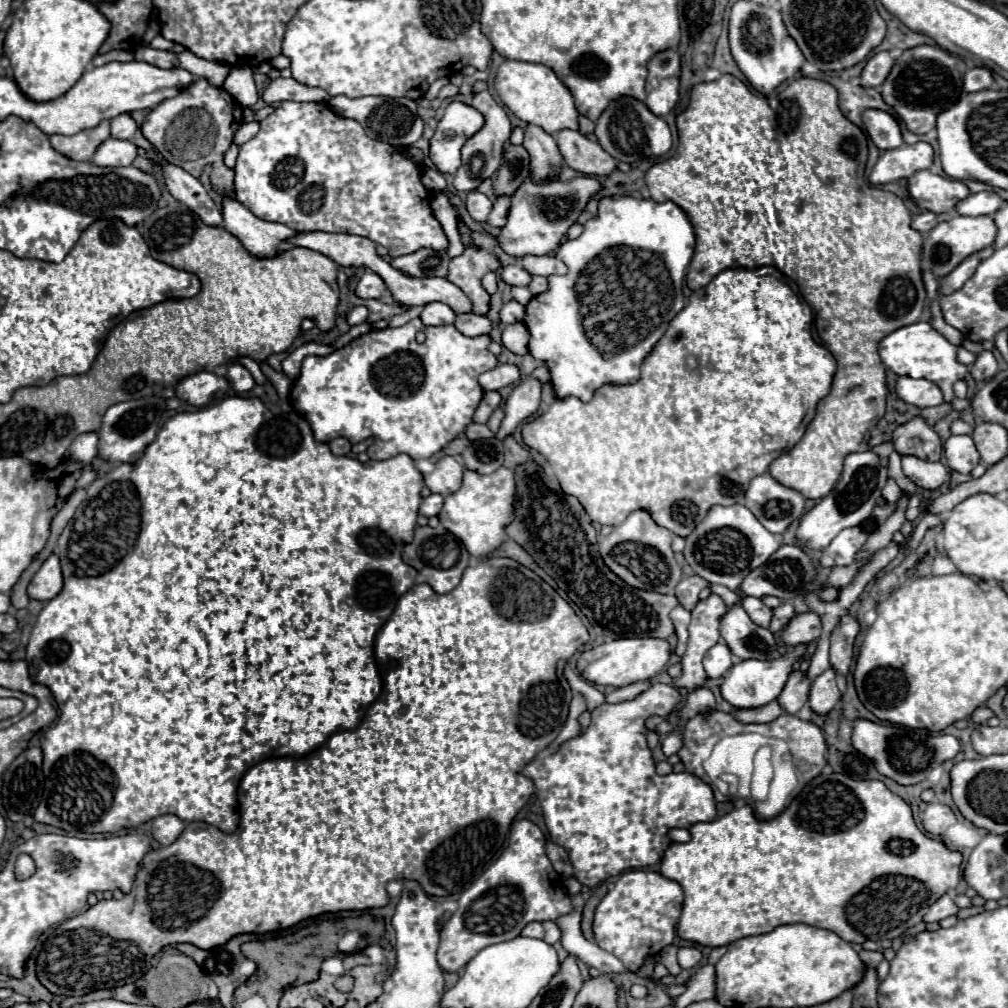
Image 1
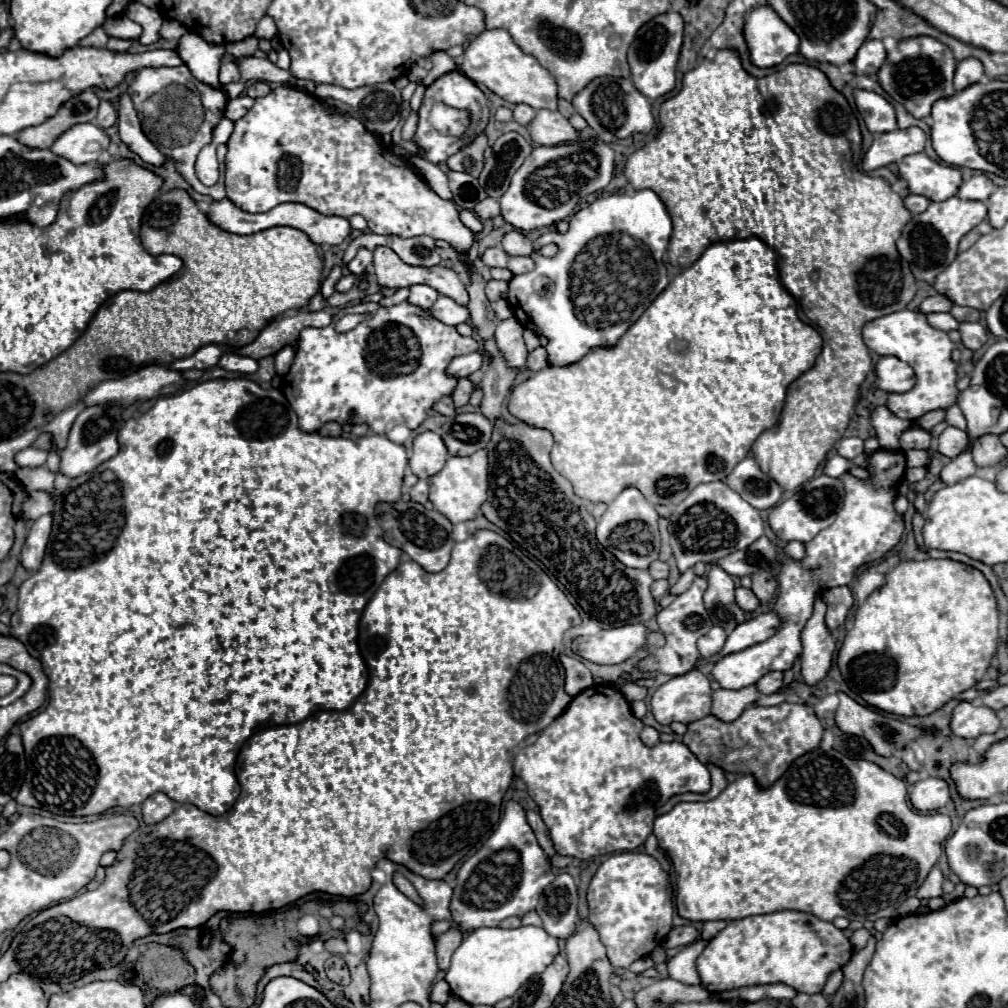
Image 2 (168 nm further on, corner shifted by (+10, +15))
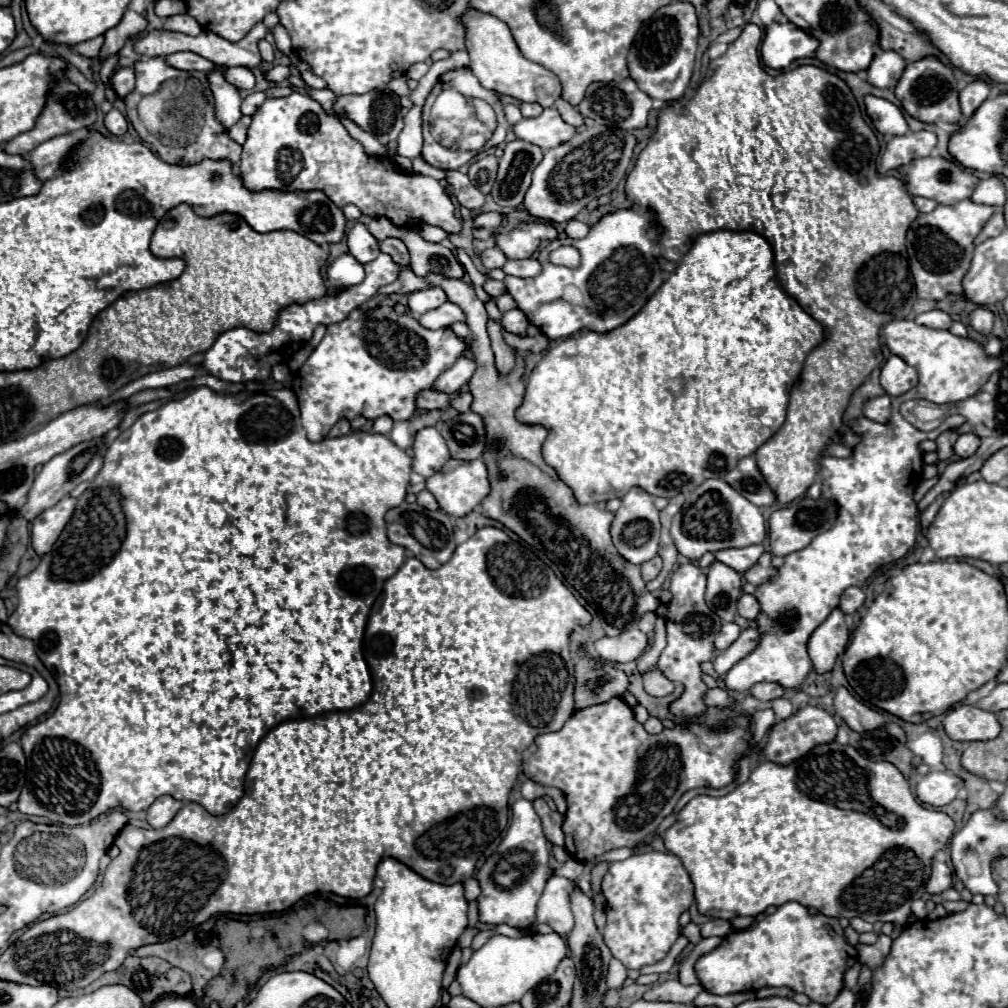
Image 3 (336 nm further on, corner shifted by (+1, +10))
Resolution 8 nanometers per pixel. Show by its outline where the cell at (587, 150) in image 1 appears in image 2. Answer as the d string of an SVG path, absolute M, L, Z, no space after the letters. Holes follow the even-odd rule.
M537 110L535 120L527 126L527 130L531 140L539 146L557 146L577 140L577 130L569 124L567 118L553 110Z

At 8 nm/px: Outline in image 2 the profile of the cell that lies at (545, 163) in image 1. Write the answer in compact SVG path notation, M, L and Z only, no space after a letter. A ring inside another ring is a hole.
M517 104L513 108L513 118L515 118L515 122L527 126L535 118L535 110L531 106L527 106L527 104Z

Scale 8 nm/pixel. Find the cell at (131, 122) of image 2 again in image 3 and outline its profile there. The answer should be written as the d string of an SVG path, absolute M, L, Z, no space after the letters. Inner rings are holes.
M122 67L112 75L112 85L114 91L118 93L118 97L128 97L134 91L134 69L130 67Z

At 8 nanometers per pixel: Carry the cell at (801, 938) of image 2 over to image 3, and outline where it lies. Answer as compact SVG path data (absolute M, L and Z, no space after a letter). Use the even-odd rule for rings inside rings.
M790 901L780 905L772 915L766 915L762 921L754 923L754 927L728 933L714 951L698 959L696 975L702 987L714 995L758 991L762 987L790 987L796 993L808 995L816 1003L828 1005L842 989L844 971L850 969L854 963L858 963L858 951L846 941L844 929L836 919L824 915L808 915L806 907Z

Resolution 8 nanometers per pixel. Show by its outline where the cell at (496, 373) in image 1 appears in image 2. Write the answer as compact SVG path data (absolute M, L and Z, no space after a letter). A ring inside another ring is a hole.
M473 352L473 354L465 354L465 356L457 356L451 360L451 364L447 366L447 374L453 376L453 378L465 378L469 376L471 372L479 370L483 364L483 358L481 354Z

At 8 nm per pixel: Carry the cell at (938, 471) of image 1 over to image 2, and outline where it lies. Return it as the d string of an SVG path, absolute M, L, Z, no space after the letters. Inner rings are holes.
M877 406L871 412L871 426L877 432L877 440L881 448L899 450L899 436L903 430L911 426L911 422L897 418L893 412L889 412L887 406Z

